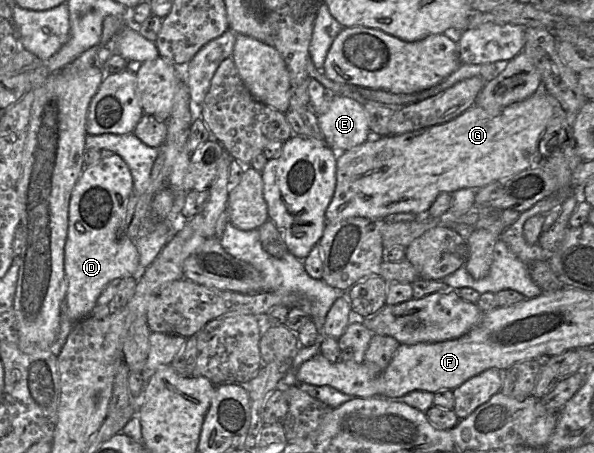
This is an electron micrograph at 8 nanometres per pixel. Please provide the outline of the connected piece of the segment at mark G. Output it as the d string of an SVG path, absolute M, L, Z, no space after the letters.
M536 92L522 101L495 109L483 109L474 104L448 122L412 132L388 136L372 134L372 139L337 154L336 187L325 212L326 223L337 223L351 217L385 219L395 213L424 216L442 192L480 189L539 166L539 141L559 105L559 101L548 92Z

